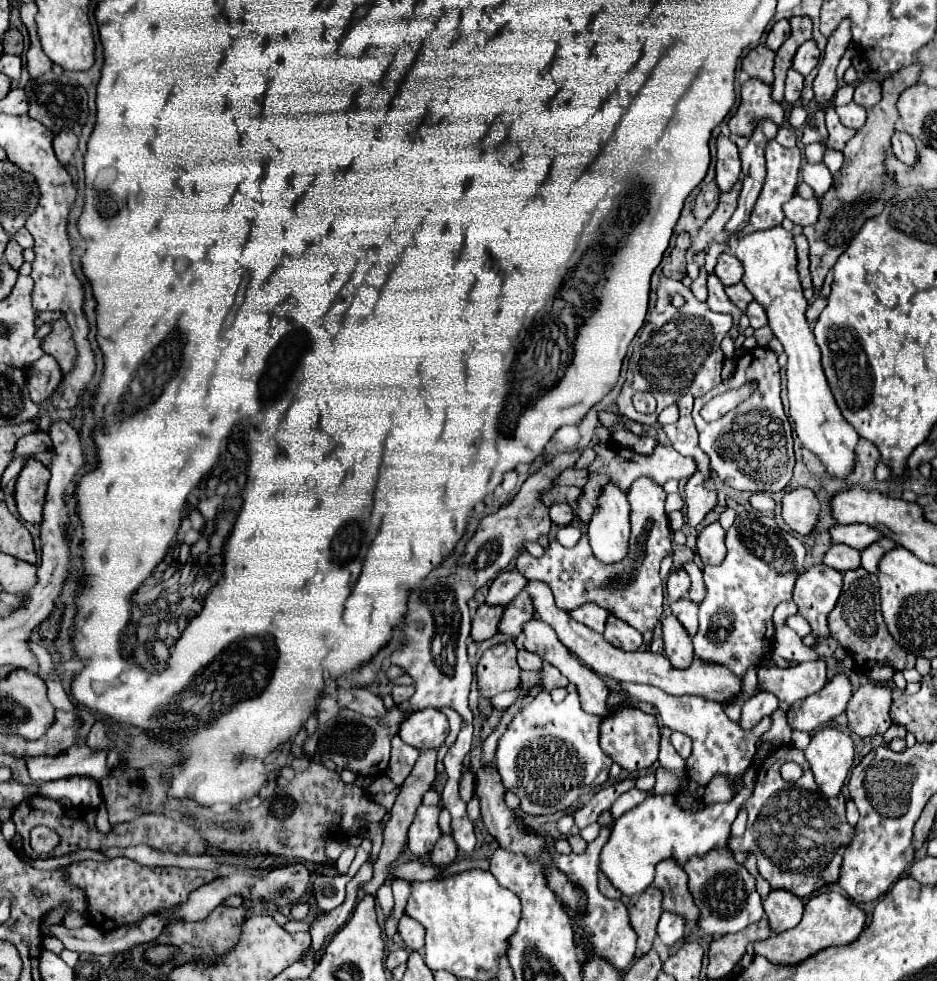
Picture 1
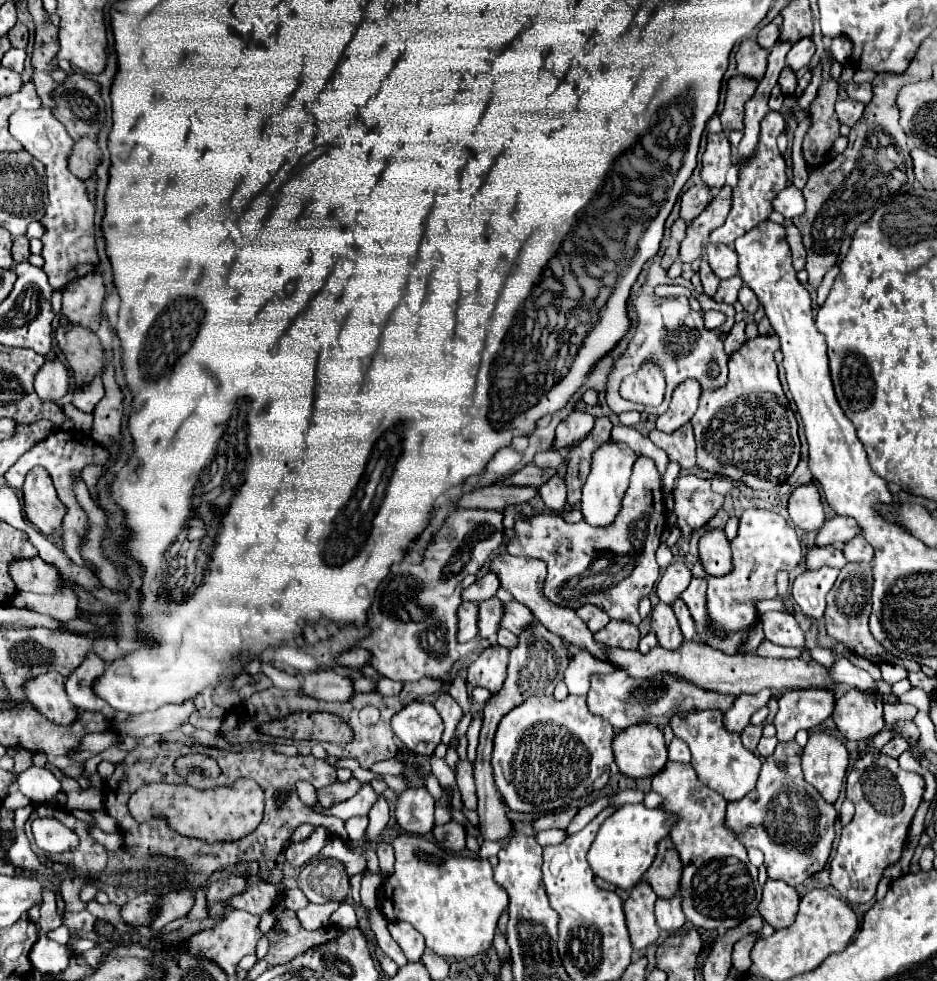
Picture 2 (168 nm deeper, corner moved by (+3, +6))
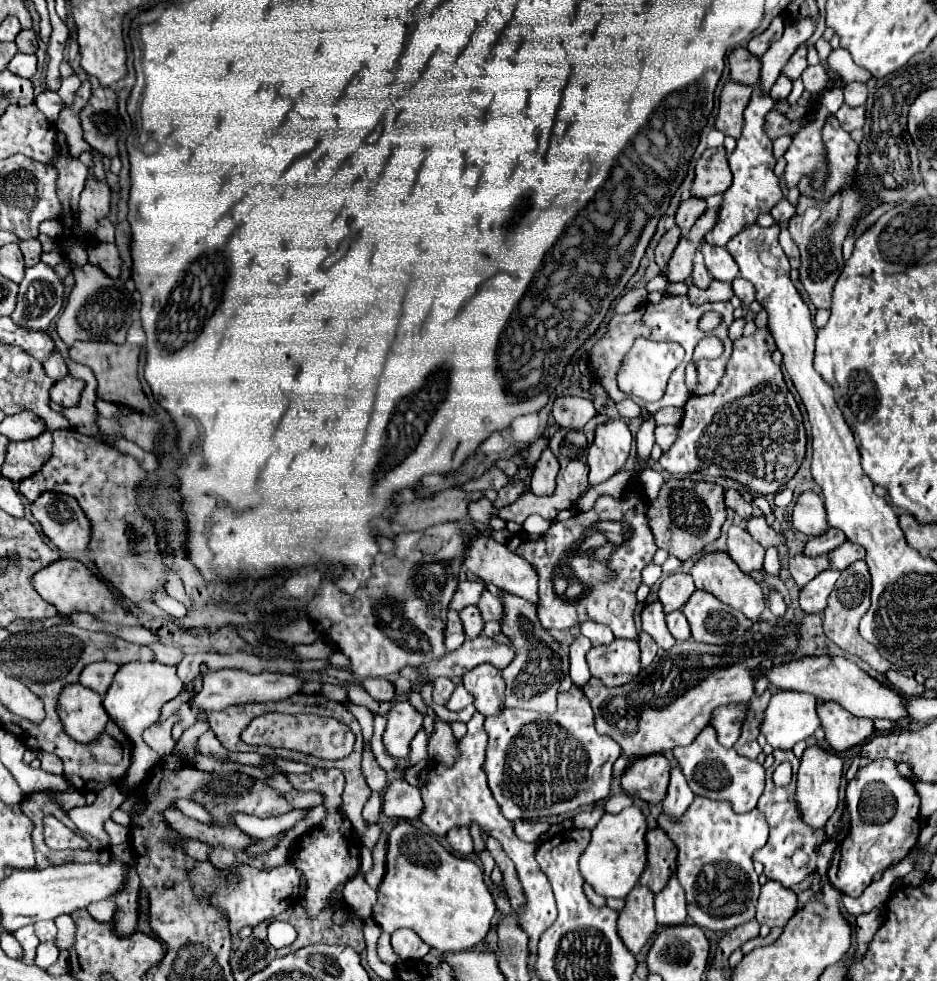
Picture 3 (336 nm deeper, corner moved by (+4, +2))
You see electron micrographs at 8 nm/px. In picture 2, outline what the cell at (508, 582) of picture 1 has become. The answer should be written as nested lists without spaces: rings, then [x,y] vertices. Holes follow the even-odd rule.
[[[487,573],[485,577],[479,577],[473,585],[469,585],[467,589],[463,589],[463,601],[471,601],[471,603],[481,603],[485,599],[491,599],[495,595],[495,591],[499,589],[499,579],[495,573]]]

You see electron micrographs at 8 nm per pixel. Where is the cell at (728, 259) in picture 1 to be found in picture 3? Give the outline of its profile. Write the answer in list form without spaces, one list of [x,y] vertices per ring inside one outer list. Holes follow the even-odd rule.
[[[704,245],[702,255],[704,255],[704,263],[706,263],[706,267],[708,267],[708,271],[712,273],[714,279],[734,281],[738,277],[738,265],[724,247]]]

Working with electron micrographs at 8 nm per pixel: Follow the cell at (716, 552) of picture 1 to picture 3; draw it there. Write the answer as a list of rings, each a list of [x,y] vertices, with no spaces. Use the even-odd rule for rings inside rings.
[[[712,551],[712,553],[706,553],[704,557],[700,557],[690,575],[694,577],[694,583],[696,583],[696,589],[704,589],[712,595],[716,595],[720,601],[724,601],[726,605],[732,605],[734,609],[742,611],[752,623],[754,621],[760,621],[760,615],[766,607],[766,599],[764,599],[764,593],[762,589],[752,581],[752,577],[744,575],[740,571],[740,567],[730,559],[730,555],[726,551]]]

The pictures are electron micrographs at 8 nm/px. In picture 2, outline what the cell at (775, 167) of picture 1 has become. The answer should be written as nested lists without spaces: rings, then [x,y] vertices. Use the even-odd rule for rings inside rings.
[[[767,113],[761,121],[761,133],[759,133],[759,145],[755,149],[755,153],[743,161],[741,169],[739,169],[739,181],[733,187],[733,203],[731,203],[731,213],[725,221],[725,225],[717,227],[711,233],[711,243],[723,243],[723,245],[731,245],[737,237],[745,235],[747,231],[751,231],[755,225],[759,225],[761,221],[765,221],[769,217],[769,213],[773,211],[771,201],[775,199],[775,195],[779,191],[783,191],[787,187],[787,165],[785,159],[781,157],[779,149],[777,149],[777,137],[781,135],[781,131],[785,129],[785,117],[781,113]]]

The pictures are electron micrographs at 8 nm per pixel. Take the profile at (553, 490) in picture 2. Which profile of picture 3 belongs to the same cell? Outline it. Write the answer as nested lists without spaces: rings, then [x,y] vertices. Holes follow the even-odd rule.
[[[544,449],[540,459],[534,465],[530,491],[536,495],[552,495],[556,489],[556,477],[558,477],[558,459],[550,449]]]

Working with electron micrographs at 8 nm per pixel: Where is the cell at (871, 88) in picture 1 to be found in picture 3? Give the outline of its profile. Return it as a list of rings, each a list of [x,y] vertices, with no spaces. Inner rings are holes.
[[[848,83],[844,87],[844,99],[850,107],[858,107],[858,105],[864,105],[866,103],[866,95],[868,95],[868,89],[864,83]]]

